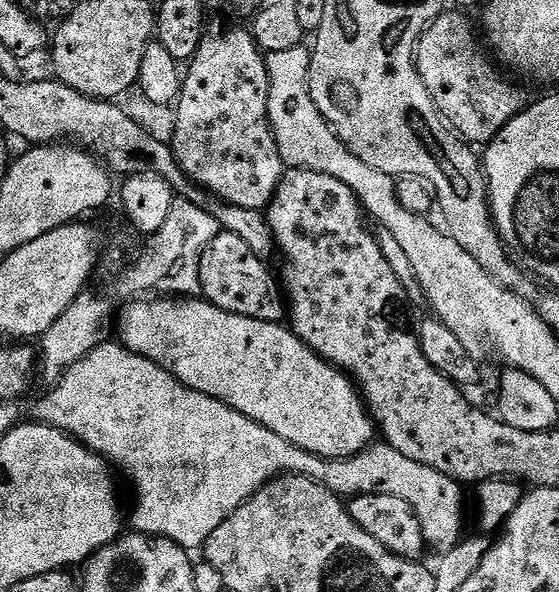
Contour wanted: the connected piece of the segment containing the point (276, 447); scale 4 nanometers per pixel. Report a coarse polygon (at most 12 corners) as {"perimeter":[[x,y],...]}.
{"perimeter":[[98,345],[36,403],[188,551],[262,485],[405,499],[461,540],[464,486],[385,443],[326,461]]}

